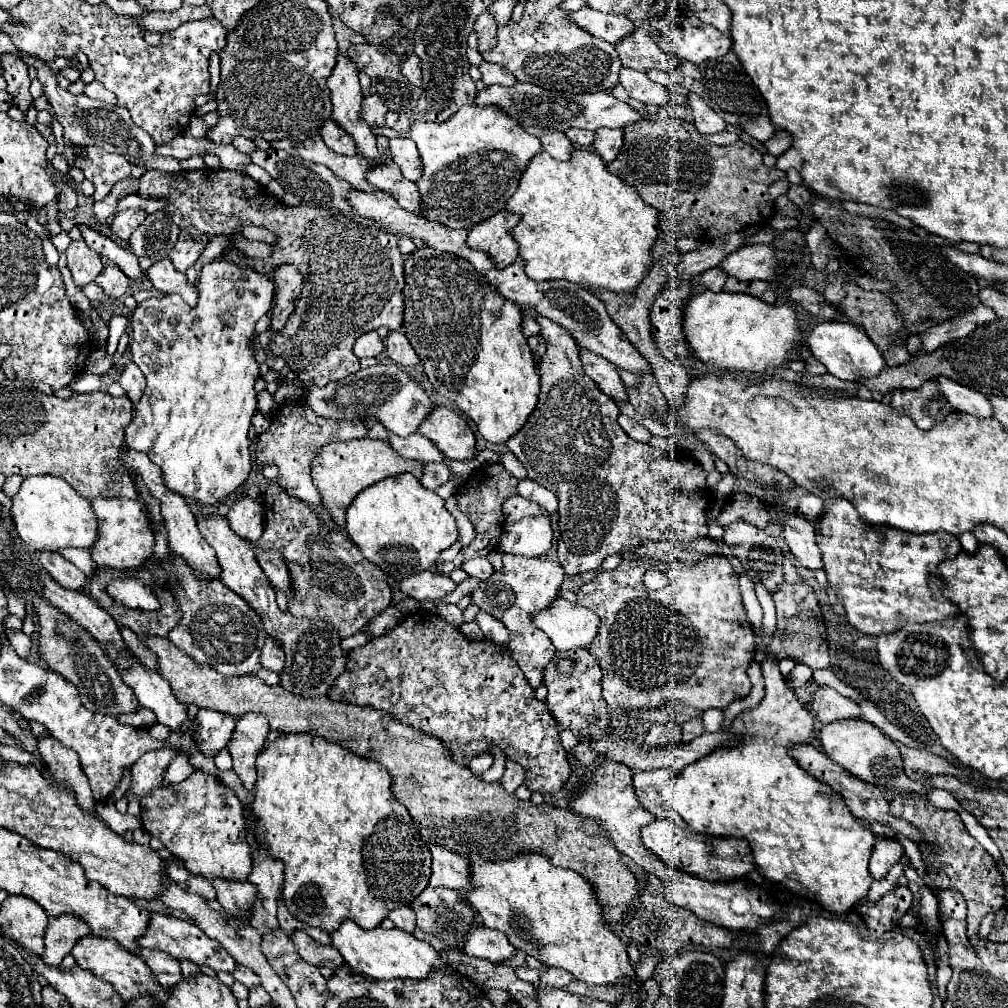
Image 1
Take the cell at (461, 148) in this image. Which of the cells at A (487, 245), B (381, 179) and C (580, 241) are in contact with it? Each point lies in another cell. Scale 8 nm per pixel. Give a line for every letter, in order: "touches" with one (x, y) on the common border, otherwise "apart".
A: touches (487, 218)
B: touches (419, 196)
C: touches (519, 178)

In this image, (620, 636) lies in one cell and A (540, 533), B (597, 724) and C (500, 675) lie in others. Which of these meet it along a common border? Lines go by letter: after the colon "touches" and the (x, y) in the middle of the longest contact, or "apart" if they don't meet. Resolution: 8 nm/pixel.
A: apart
B: touches (601, 681)
C: apart

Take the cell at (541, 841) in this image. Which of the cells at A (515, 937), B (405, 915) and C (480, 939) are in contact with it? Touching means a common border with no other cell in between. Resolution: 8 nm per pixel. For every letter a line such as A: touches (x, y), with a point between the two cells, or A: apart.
A: touches (556, 866)
B: apart
C: apart

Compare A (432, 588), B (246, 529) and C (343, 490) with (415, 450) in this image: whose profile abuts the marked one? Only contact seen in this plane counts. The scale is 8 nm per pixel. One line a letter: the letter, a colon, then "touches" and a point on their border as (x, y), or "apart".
A: apart
B: apart
C: touches (402, 455)

